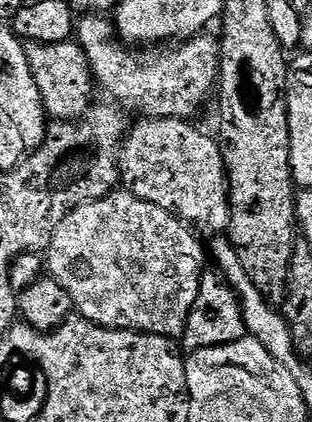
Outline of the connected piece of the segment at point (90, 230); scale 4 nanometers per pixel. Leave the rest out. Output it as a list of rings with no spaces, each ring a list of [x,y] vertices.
[[[118,188],[112,194],[103,196],[99,200],[84,202],[81,206],[76,206],[65,217],[63,224],[55,228],[55,236],[51,236],[51,244],[47,251],[47,257],[49,257],[47,270],[56,282],[63,284],[63,288],[67,288],[67,296],[71,296],[74,311],[87,321],[94,322],[96,326],[106,326],[112,330],[137,330],[141,334],[158,334],[170,340],[177,340],[184,335],[189,313],[199,296],[199,284],[203,273],[201,261],[207,258],[206,251],[205,254],[201,251],[201,244],[192,233],[196,234],[170,210],[159,208],[147,200],[139,200],[139,196],[129,193],[124,188]]]

